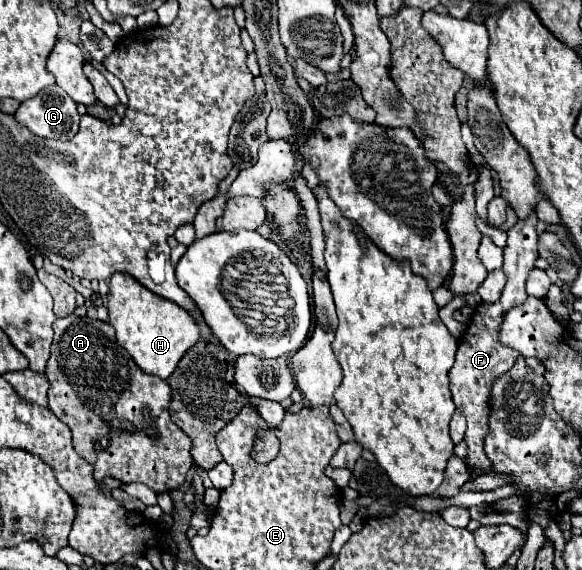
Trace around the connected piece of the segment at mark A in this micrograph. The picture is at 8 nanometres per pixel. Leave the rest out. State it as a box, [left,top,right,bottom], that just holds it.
[47,314,193,492]

